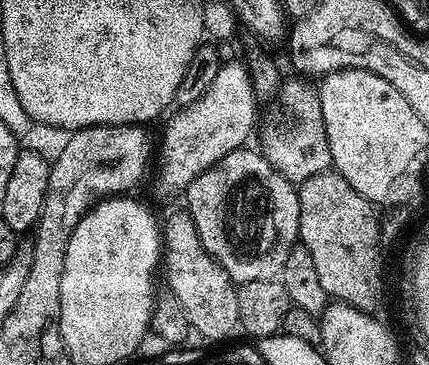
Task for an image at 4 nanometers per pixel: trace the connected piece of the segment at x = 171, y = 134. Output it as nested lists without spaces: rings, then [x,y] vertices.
[[[239,60],[221,64],[218,75],[214,75],[214,83],[206,87],[206,91],[194,103],[177,108],[177,113],[164,125],[164,134],[160,137],[160,170],[156,173],[156,185],[164,193],[183,194],[188,185],[198,175],[202,175],[212,165],[217,165],[226,155],[241,148],[248,137],[248,128],[258,121],[258,104],[248,90],[250,74]]]

